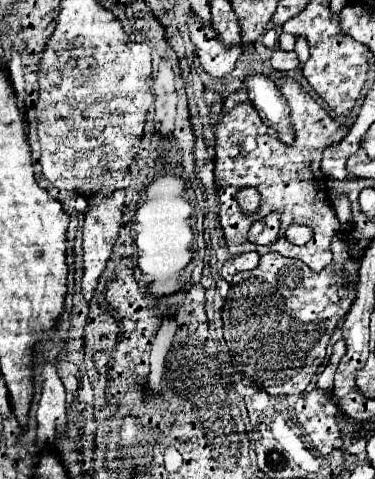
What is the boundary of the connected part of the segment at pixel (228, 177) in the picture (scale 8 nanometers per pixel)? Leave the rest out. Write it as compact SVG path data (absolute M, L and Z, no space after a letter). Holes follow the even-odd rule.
M280 78L276 80L276 84L280 86L292 110L292 126L296 132L296 142L292 146L286 146L278 140L276 130L272 130L260 120L254 106L238 104L232 112L224 114L222 98L214 90L204 92L204 100L212 104L212 120L214 120L212 130L216 134L214 176L216 176L216 192L220 202L220 224L232 256L256 250L254 244L246 238L246 234L256 220L268 216L270 212L280 212L280 230L286 230L290 224L306 224L314 230L314 238L308 244L304 246L272 244L264 252L280 252L282 256L298 258L304 264L308 264L314 272L320 272L332 262L330 240L340 230L340 222L332 214L332 206L328 202L328 192L326 192L328 180L322 174L320 158L328 146L344 138L346 130L340 128L336 120L328 116L328 112L318 110L318 104L312 100L310 94L302 90L302 86L296 80ZM244 186L254 186L262 196L262 206L252 216L242 216L238 210L236 194L238 188Z

